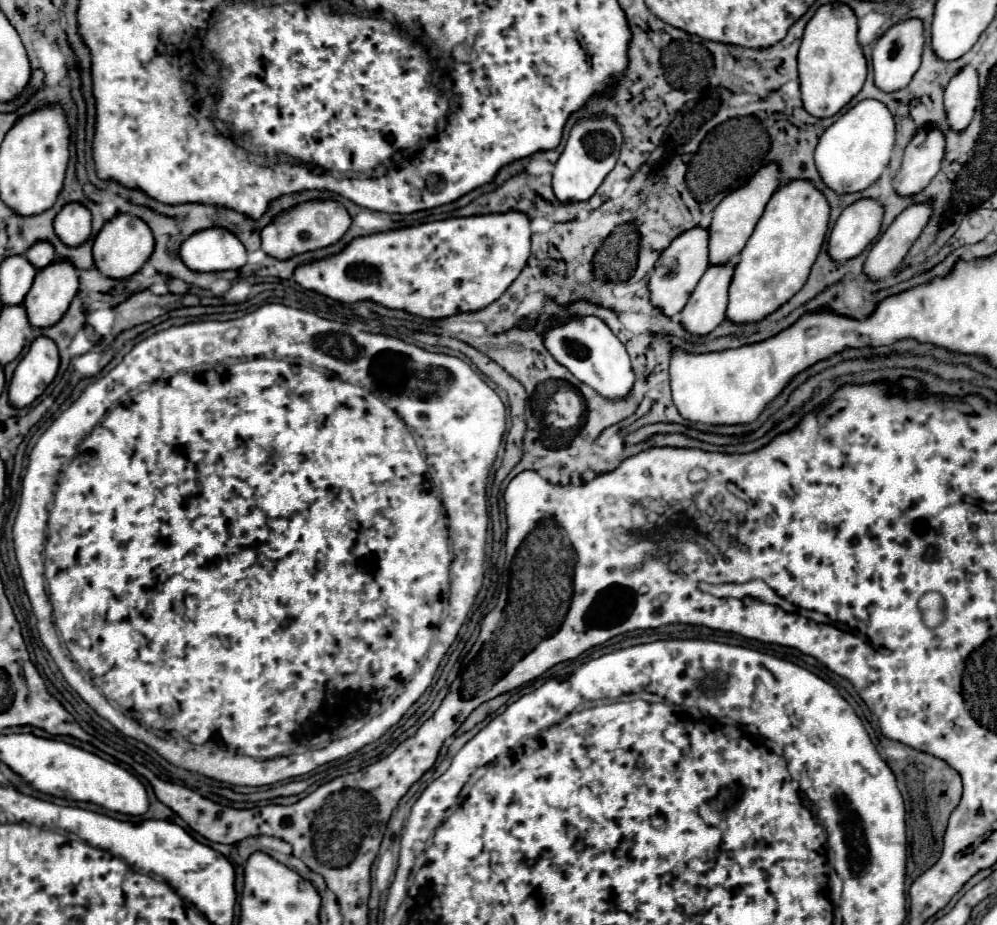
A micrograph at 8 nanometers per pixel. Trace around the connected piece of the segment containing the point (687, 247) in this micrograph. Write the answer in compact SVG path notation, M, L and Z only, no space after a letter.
M691 228L677 236L667 250L661 252L653 272L649 274L649 300L655 308L659 308L667 318L675 318L683 306L687 304L687 298L691 296L691 290L697 286L699 278L709 268L709 232L705 228Z

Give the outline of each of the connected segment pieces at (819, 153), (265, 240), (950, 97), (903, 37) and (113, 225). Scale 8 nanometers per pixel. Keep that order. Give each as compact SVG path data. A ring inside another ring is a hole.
M861 100L833 122L815 148L815 166L821 180L837 194L861 192L875 184L887 168L895 142L895 122L887 106L879 100Z
M313 200L313 202L305 202L301 206L295 206L293 210L279 214L269 226L265 226L261 230L261 248L265 254L277 260L289 260L303 252L319 250L319 248L339 242L343 234L349 230L349 226L351 226L351 216L339 202Z
M965 66L945 88L945 114L949 128L953 132L961 132L969 126L975 106L979 100L979 84L977 84L977 70Z
M915 18L905 20L901 24L895 24L893 28L889 28L877 42L873 48L873 80L875 86L879 86L879 90L883 92L895 92L895 90L903 90L903 86L907 86L913 78L913 74L917 72L919 64L921 64L921 50L923 50L923 24Z
M119 214L111 222L107 222L93 242L93 260L97 270L115 280L123 280L137 274L151 254L153 254L153 234L149 226L141 218L131 218L127 214Z

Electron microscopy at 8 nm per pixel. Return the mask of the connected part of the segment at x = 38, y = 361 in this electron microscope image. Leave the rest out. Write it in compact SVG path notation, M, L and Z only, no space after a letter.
M39 336L19 362L9 384L9 404L25 408L33 404L53 382L59 370L59 352L51 338Z

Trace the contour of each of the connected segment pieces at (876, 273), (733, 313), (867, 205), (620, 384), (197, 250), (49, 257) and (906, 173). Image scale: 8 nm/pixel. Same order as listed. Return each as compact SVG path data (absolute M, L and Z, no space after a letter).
M931 202L915 204L901 212L885 234L873 244L863 264L863 274L869 280L883 280L901 264L915 238L931 218Z
M791 180L777 190L739 254L739 262L729 286L725 318L735 324L759 322L795 296L807 282L811 266L825 240L827 226L829 204L811 182Z
M857 200L837 218L831 236L827 254L835 262L843 262L859 256L867 244L879 234L883 220L883 206L877 200Z
M587 316L567 324L553 324L553 328L545 334L545 346L559 364L569 368L579 382L591 386L599 396L609 400L625 400L631 396L635 374L629 354L619 338L599 318Z
M209 228L189 236L179 254L185 266L195 272L239 270L247 264L245 246L223 228Z
M37 242L35 246L31 246L31 248L27 250L25 258L27 258L37 270L41 270L41 268L49 266L49 264L55 260L55 250L53 250L53 246L51 246L49 242Z
M939 128L921 130L905 148L899 168L899 196L915 196L939 172L945 152L945 138Z

